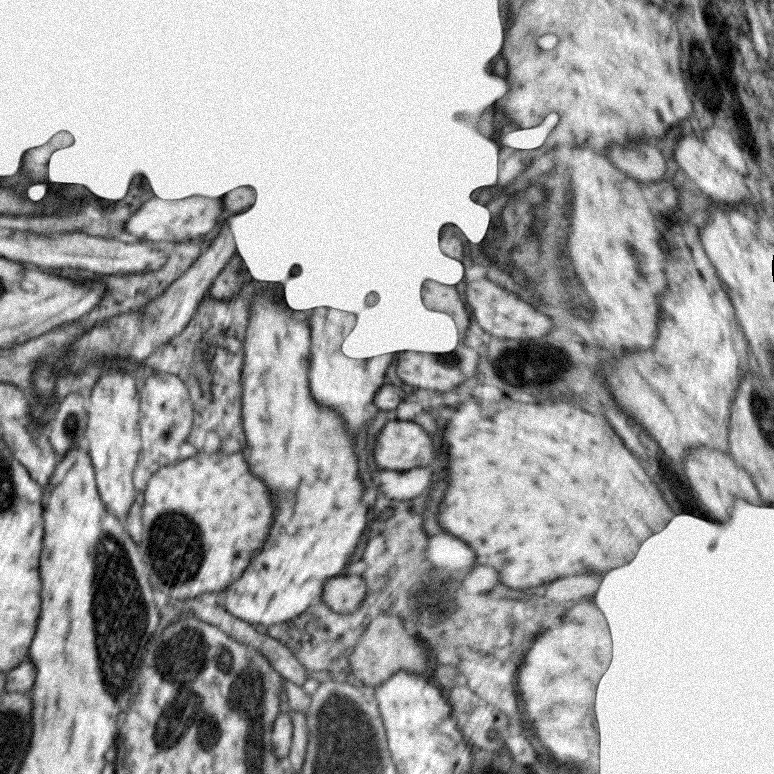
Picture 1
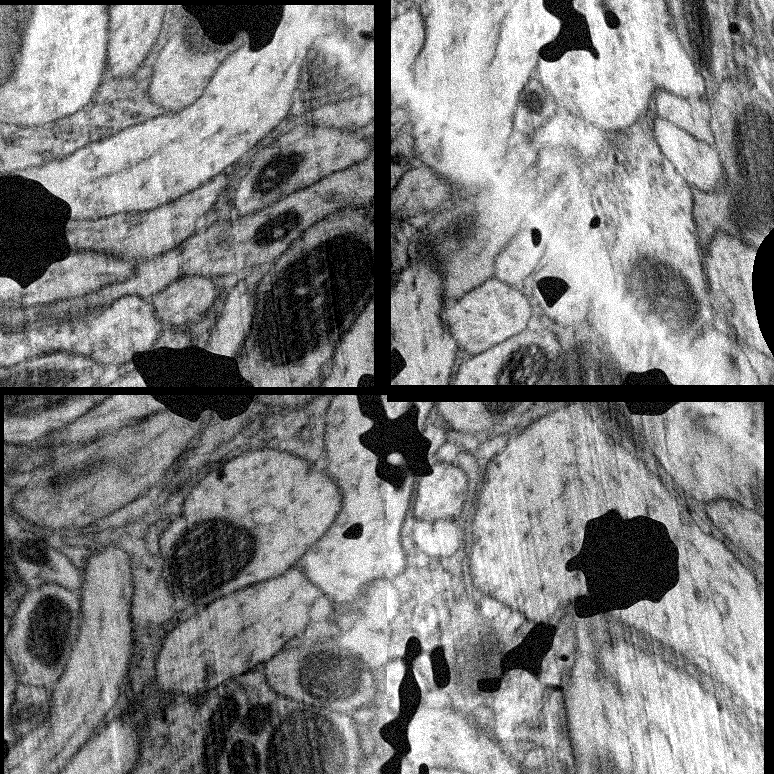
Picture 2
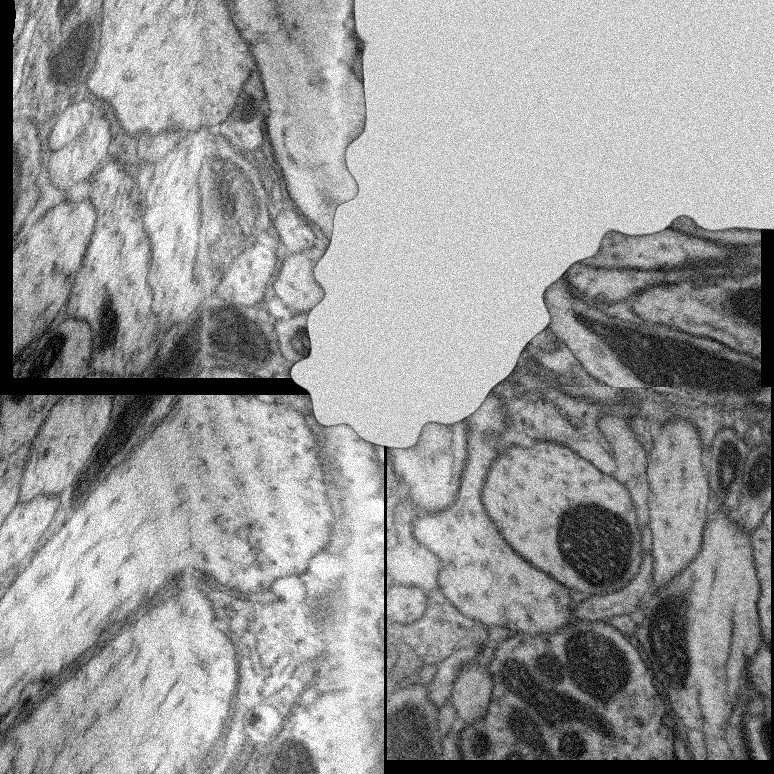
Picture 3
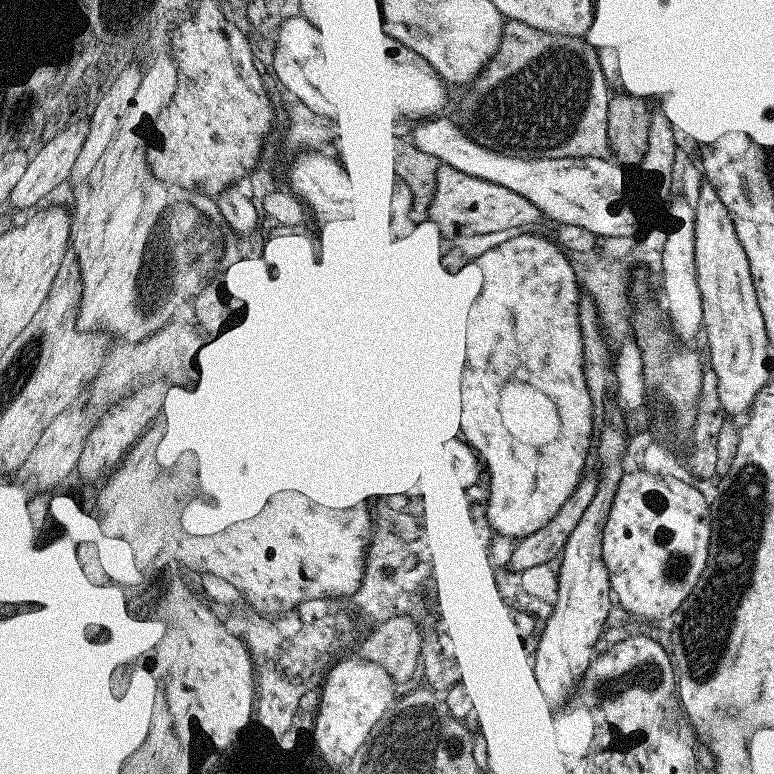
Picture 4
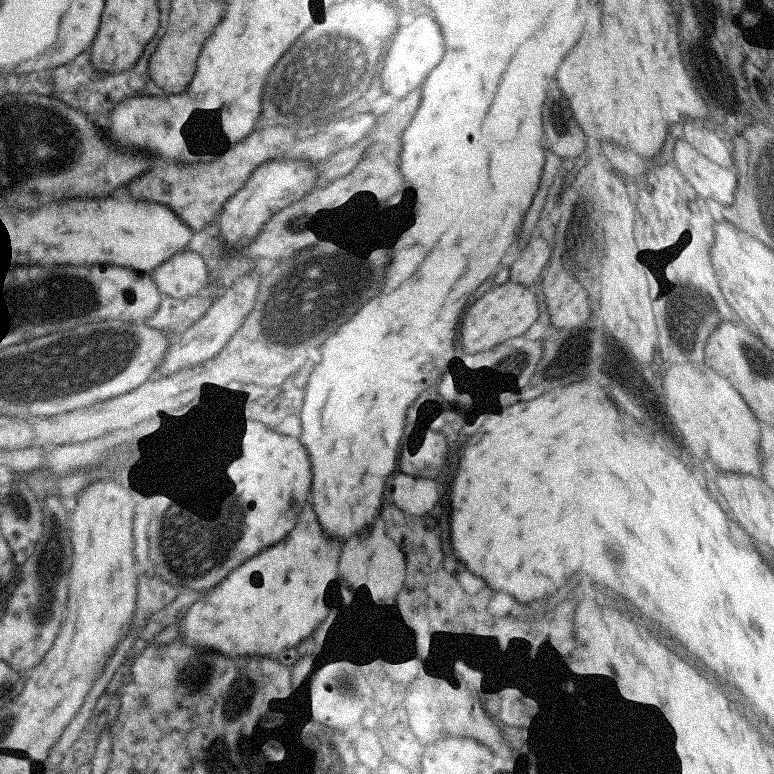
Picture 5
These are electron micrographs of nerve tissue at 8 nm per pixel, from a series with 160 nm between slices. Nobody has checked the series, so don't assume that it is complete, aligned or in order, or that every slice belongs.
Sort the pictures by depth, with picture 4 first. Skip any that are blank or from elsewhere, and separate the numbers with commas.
4, 1, 3, 5, 2

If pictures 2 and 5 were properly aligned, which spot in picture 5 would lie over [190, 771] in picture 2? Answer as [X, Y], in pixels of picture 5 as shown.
[200, 760]

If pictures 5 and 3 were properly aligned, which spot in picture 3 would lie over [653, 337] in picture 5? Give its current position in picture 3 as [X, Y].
[147, 327]

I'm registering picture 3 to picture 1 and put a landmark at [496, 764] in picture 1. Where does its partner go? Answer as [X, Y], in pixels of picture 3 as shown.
[266, 764]

